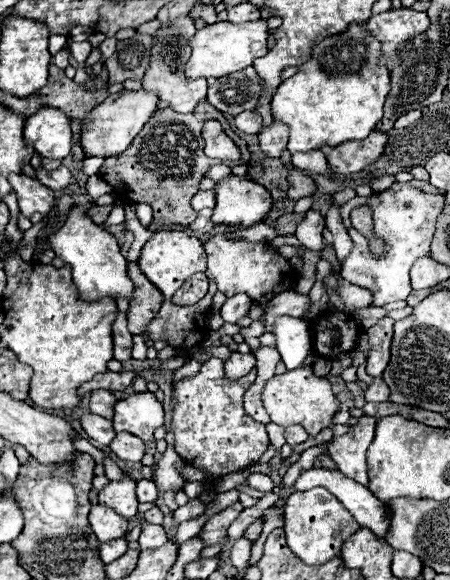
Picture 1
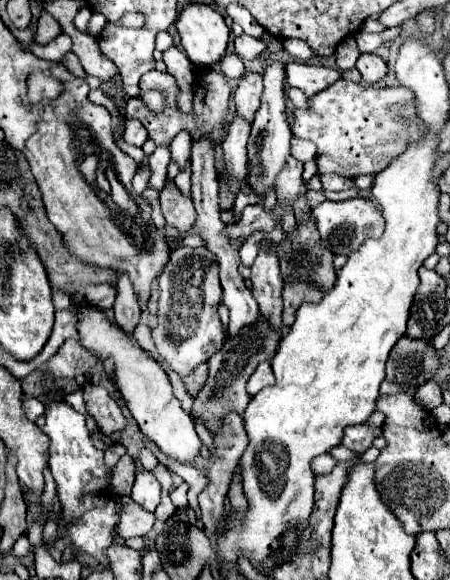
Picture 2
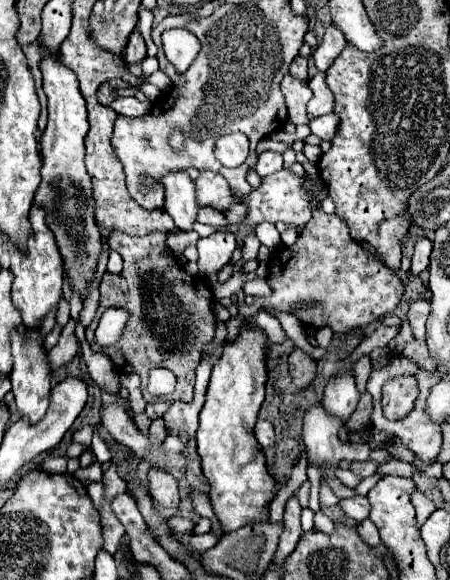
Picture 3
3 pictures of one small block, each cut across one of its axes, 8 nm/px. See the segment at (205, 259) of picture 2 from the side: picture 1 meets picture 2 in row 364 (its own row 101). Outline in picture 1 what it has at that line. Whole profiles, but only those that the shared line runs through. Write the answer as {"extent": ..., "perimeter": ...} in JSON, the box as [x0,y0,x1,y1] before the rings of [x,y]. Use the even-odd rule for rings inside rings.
{"extent":[142,14,206,112],"perimeter":[[[180,14],[174,22],[164,22],[154,34],[154,46],[152,46],[152,60],[150,60],[150,68],[146,70],[146,76],[142,80],[142,86],[150,92],[156,92],[160,96],[160,100],[168,102],[172,110],[176,112],[192,112],[198,104],[198,100],[206,98],[206,80],[204,78],[196,78],[190,80],[184,76],[184,64],[190,56],[190,38],[196,34],[194,28],[194,20],[190,18],[190,14]]]}

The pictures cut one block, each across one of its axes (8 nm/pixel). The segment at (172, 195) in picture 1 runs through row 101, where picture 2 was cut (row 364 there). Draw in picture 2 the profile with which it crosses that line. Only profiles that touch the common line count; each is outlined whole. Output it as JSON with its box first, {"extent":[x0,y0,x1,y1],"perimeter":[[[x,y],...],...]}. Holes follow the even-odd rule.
{"extent":[184,364,208,396],"perimeter":[[[200,364],[190,376],[184,378],[184,384],[186,384],[188,394],[190,394],[190,396],[196,396],[196,392],[204,386],[206,378],[208,378],[208,364]]]}

